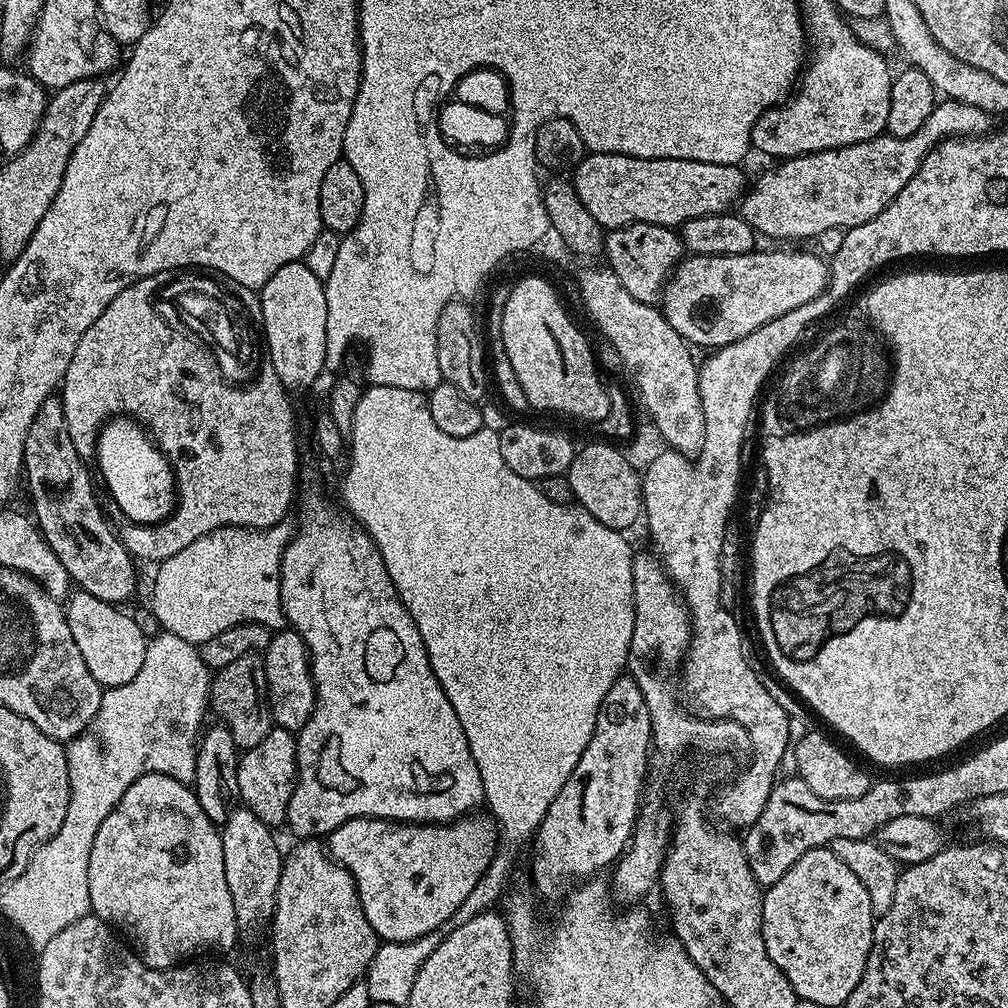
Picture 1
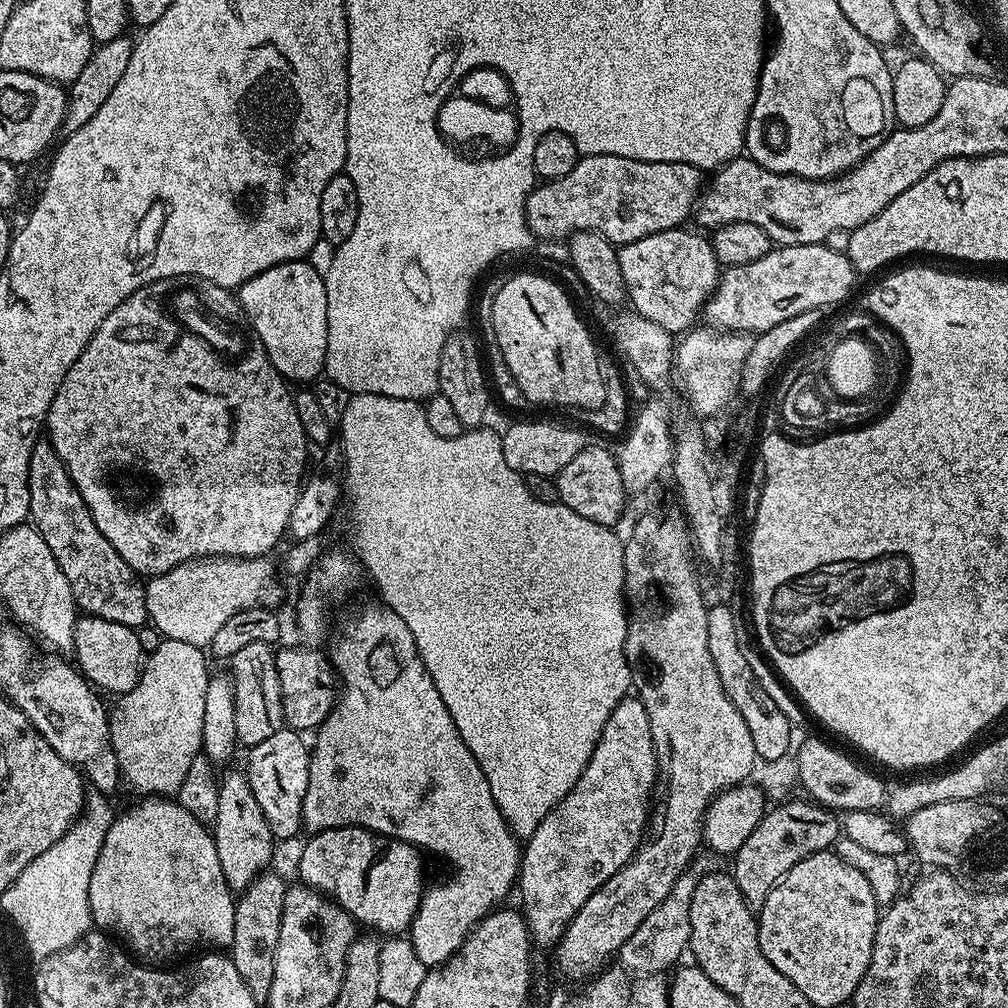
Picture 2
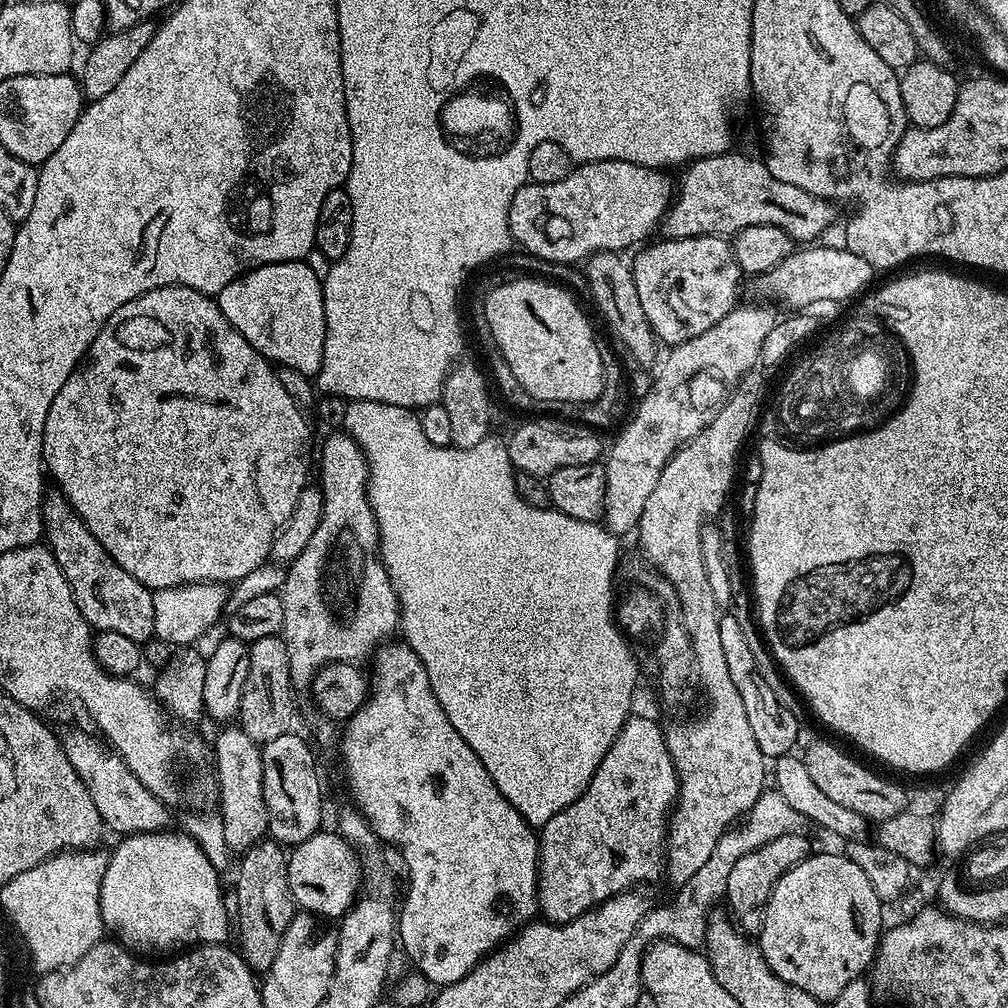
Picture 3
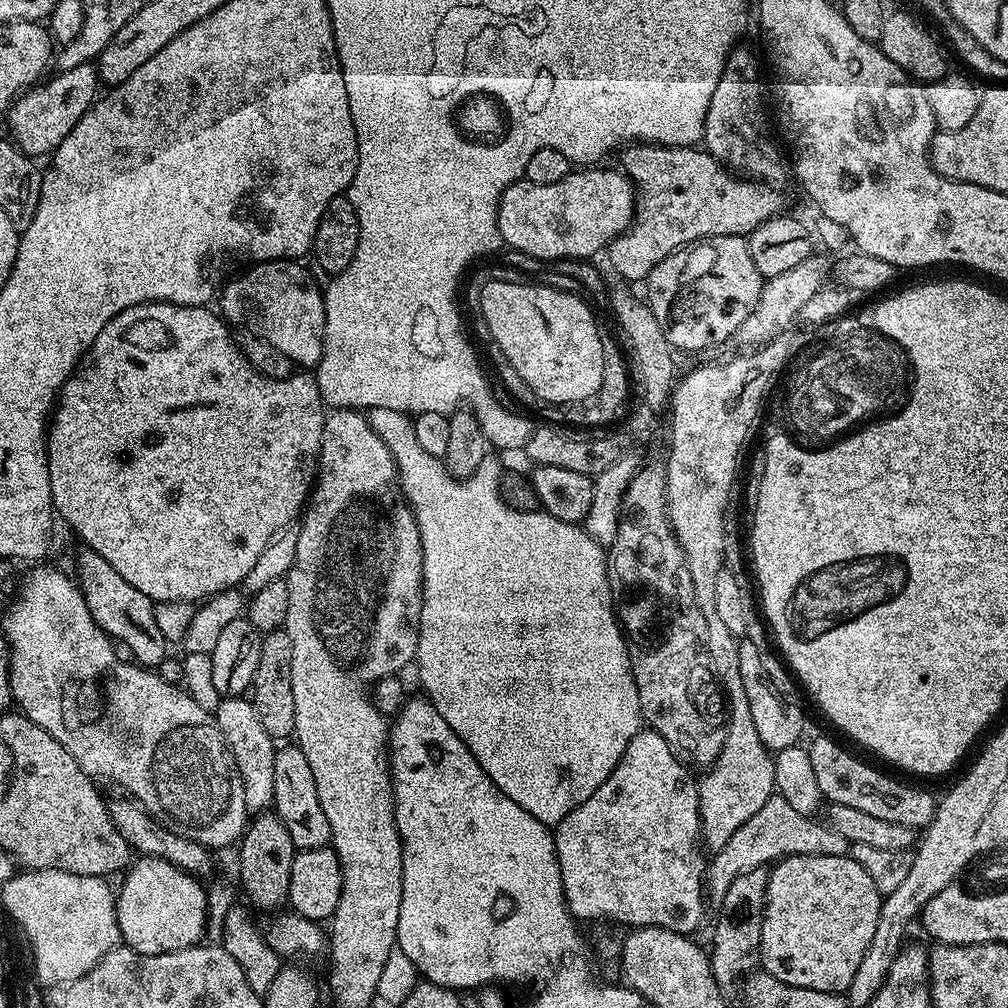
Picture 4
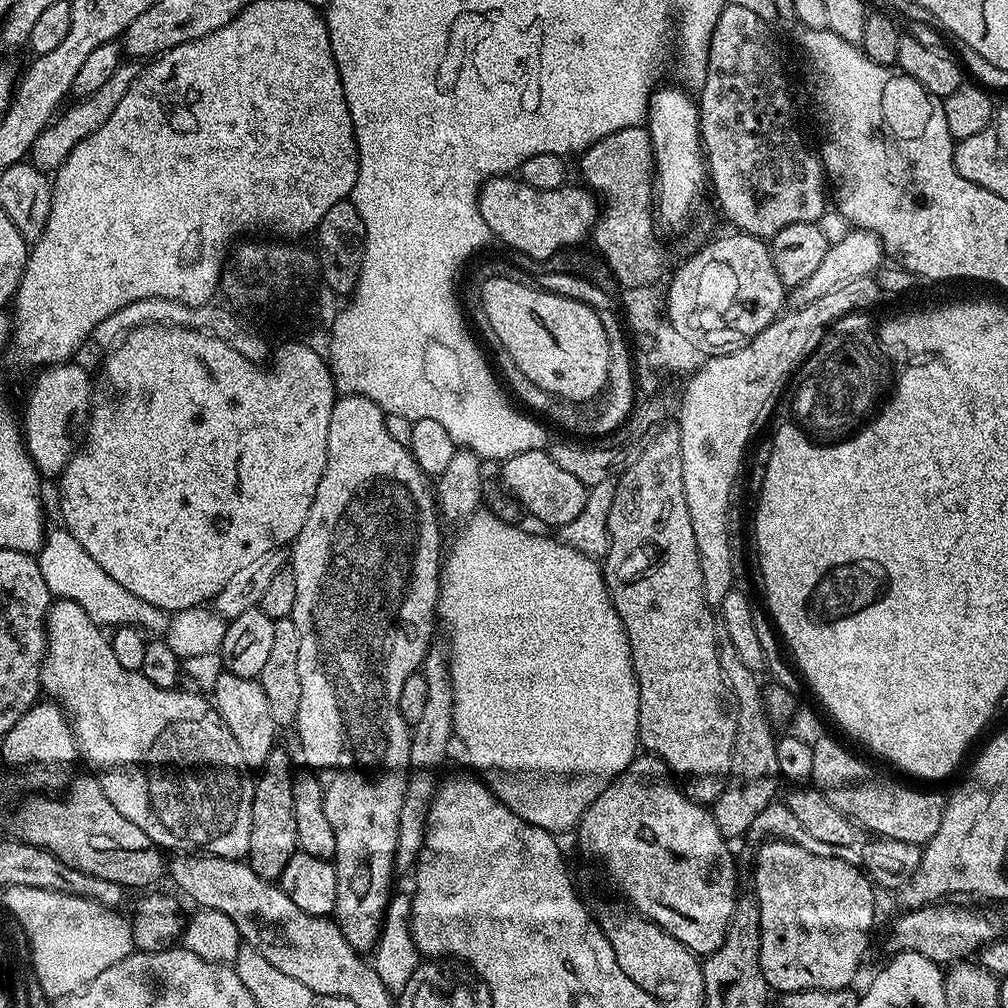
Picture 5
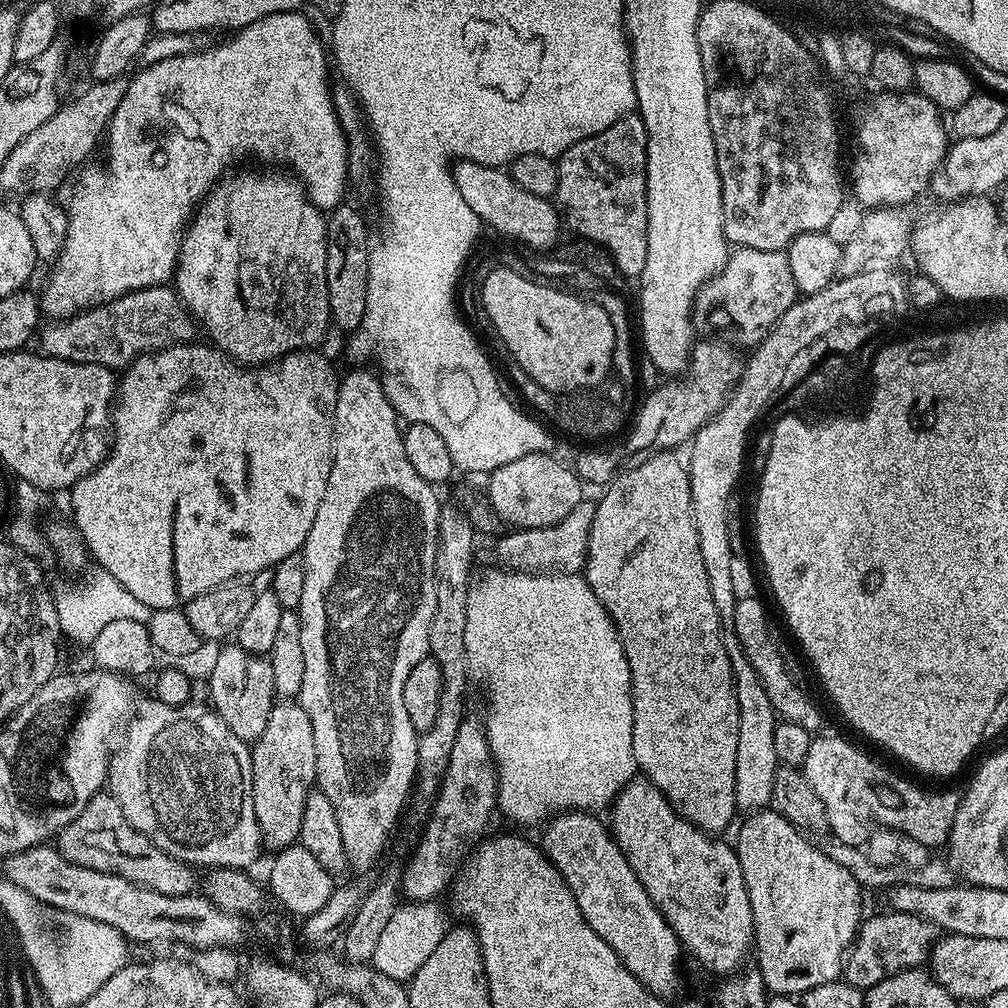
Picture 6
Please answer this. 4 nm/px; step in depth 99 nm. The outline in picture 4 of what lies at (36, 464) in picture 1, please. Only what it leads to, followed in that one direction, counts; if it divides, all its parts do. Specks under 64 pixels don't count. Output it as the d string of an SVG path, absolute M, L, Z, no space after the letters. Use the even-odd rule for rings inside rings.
M85 547L79 551L74 579L80 586L80 593L86 598L86 606L94 622L113 641L122 646L124 644L135 663L141 667L156 668L168 656L170 648L162 630L158 630L156 604L146 594L142 594L142 590L130 586L130 582L126 582L126 578L122 578L122 574L118 574L118 570L114 570L114 566L102 558L102 554L94 554L94 550Z

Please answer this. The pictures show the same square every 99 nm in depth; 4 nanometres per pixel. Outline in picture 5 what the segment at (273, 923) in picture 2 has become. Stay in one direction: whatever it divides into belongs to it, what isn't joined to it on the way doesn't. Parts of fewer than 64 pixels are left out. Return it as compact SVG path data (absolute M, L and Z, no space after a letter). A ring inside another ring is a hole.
M283 747L273 748L272 753L266 758L263 768L259 769L252 789L252 829L250 830L250 846L246 862L264 880L279 881L280 875L286 870L286 862L298 851L298 826L294 822L294 790L292 777L294 767L292 760L282 750Z

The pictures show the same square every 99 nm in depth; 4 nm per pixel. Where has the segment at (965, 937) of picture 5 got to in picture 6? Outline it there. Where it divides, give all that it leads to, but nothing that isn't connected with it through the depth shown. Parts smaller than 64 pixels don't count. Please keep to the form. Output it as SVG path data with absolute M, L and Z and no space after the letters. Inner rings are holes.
M888 910L885 916L872 916L869 920L867 917L857 930L852 947L848 949L842 979L850 986L867 990L878 986L878 982L882 982L887 976L919 969L923 965L920 963L929 959L932 945L937 939L936 925L914 914Z

